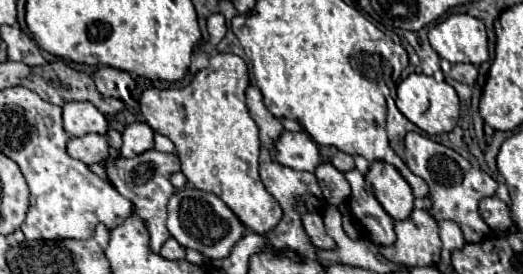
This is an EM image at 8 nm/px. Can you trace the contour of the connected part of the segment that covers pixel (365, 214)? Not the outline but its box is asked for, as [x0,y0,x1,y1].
[345,168,395,246]

